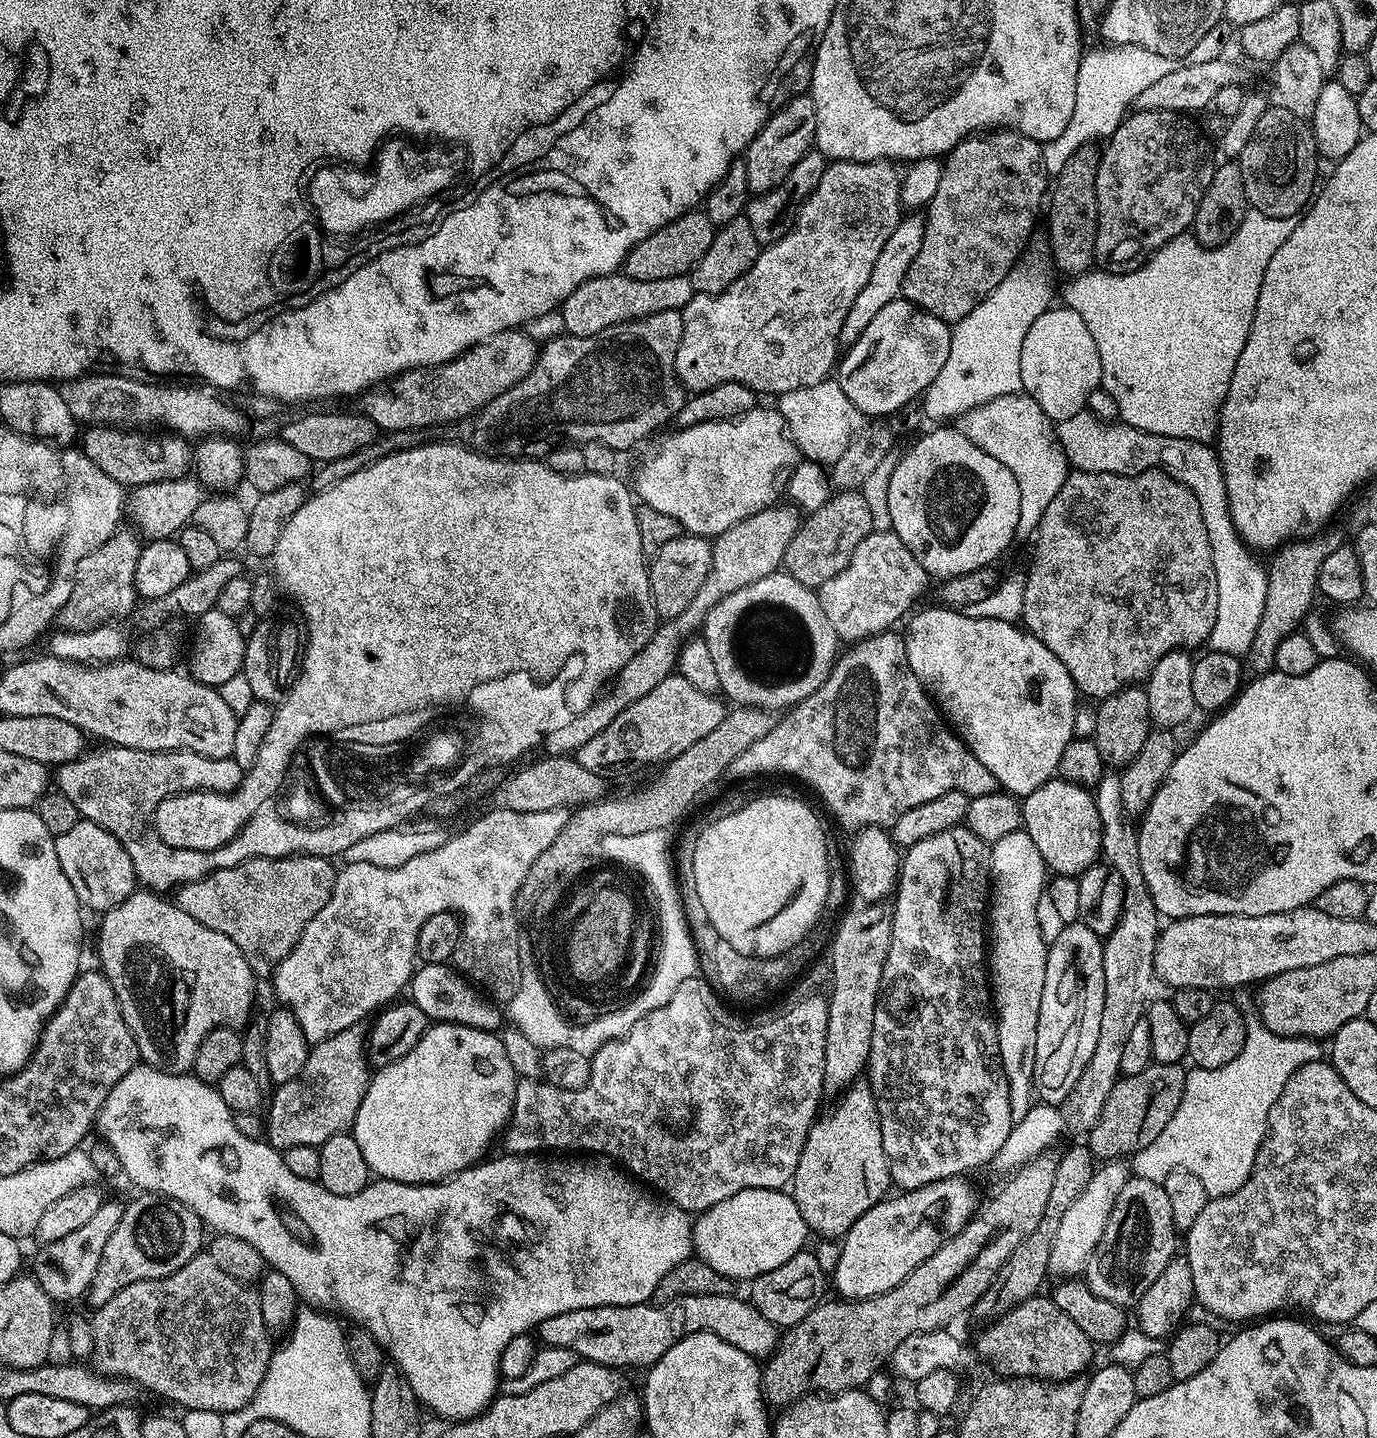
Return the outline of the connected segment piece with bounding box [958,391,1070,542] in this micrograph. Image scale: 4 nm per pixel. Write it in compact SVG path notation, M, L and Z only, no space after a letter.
M1023 391L1006 394L1005 397L994 398L993 401L971 409L961 414L958 427L974 446L978 446L990 458L998 458L1014 478L1023 491L1032 495L1032 500L1025 499L1018 510L1018 526L1016 540L1022 542L1031 537L1036 527L1042 522L1042 514L1050 502L1054 502L1054 494L1062 490L1064 480L1070 475L1070 465L1062 446L1056 437L1056 424L1034 402L1034 398Z

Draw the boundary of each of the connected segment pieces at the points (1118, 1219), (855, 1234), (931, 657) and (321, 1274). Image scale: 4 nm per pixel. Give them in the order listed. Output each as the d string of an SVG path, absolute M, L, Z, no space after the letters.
M1133 1175L1126 1186L1122 1186L1114 1210L1110 1210L1110 1222L1106 1222L1106 1230L1102 1230L1102 1242L1098 1242L1094 1254L1090 1254L1086 1269L1086 1283L1090 1290L1094 1290L1098 1298L1106 1298L1106 1302L1135 1305L1142 1294L1150 1290L1154 1278L1162 1274L1166 1262L1177 1255L1176 1235L1178 1229L1163 1183Z
M951 1176L949 1180L930 1182L921 1188L910 1188L901 1191L900 1196L893 1195L876 1204L850 1230L840 1244L841 1256L838 1258L837 1268L830 1273L830 1284L836 1287L835 1295L842 1300L865 1300L878 1294L886 1294L894 1289L899 1283L936 1250L945 1244L954 1234L958 1234L972 1219L977 1207L978 1199L972 1193L972 1188L967 1184L967 1179Z
M935 607L924 608L916 617L913 615L907 621L907 624L909 623L908 632L905 631L903 637L910 670L914 670L914 674L920 679L928 695L932 697L937 709L946 717L947 723L951 725L956 735L967 744L970 751L974 754L974 758L978 758L978 762L982 762L982 766L986 766L986 770L990 770L990 774L994 774L997 785L1001 789L1011 789L1013 787L1011 785L1012 780L1043 782L1053 779L1054 748L1052 752L1052 728L1071 730L1074 726L1074 714L1078 707L1076 683L1070 678L1066 666L1062 666L1062 662L1058 662L1056 655L1050 650L1046 650L1046 646L1042 646L1042 642L1038 642L1038 638L1034 638L1031 632L1017 626L1015 623L996 621L990 618L970 618L964 616L963 611L955 608Z
M140 1062L116 1083L114 1090L110 1090L106 1102L96 1115L94 1128L97 1133L100 1131L104 1135L101 1136L103 1143L114 1146L121 1173L125 1177L128 1175L140 1190L157 1192L159 1196L169 1196L182 1202L187 1208L194 1210L194 1214L198 1214L198 1218L203 1220L213 1233L234 1234L234 1238L250 1242L250 1246L254 1246L254 1250L262 1254L265 1265L271 1271L281 1272L286 1274L286 1278L290 1278L297 1297L305 1305L319 1308L329 1314L349 1316L353 1325L370 1330L370 1334L374 1334L374 1338L384 1349L387 1359L397 1364L402 1374L406 1374L406 1378L410 1378L410 1386L414 1386L414 1394L421 1405L427 1411L429 1408L430 1411L445 1416L448 1422L471 1420L496 1399L502 1384L500 1359L512 1338L531 1333L536 1325L546 1318L566 1314L570 1310L594 1306L647 1304L651 1301L654 1290L658 1290L658 1282L662 1282L662 1278L666 1278L666 1274L670 1274L674 1266L693 1255L693 1217L677 1204L653 1194L647 1187L637 1183L627 1171L621 1170L615 1163L604 1158L597 1159L597 1164L591 1164L588 1161L591 1159L588 1158L500 1154L497 1160L488 1158L477 1162L458 1175L440 1181L439 1184L403 1184L376 1178L358 1194L343 1196L330 1194L330 1190L323 1188L317 1181L298 1178L291 1170L286 1170L283 1155L273 1148L267 1139L246 1138L246 1134L241 1134L238 1126L234 1126L233 1115L226 1102L222 1102L219 1090L213 1085L203 1084L195 1074L163 1072Z

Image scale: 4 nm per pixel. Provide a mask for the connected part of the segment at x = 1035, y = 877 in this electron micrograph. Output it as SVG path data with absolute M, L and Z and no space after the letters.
M1026 831L1006 834L991 845L992 874L990 877L990 987L994 1001L998 1050L1002 1070L1010 1090L1010 1114L1013 1121L1026 1118L1034 1103L1034 1054L1038 1051L1038 1006L1042 1006L1042 986L1046 982L1046 958L1049 941L1042 938L1038 926L1038 898L1046 892L1046 869L1034 838Z

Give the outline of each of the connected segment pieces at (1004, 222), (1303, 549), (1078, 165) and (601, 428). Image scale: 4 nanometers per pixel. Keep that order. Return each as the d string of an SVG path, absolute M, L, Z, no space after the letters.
M985 130L979 134L973 134L965 138L958 146L954 146L947 156L943 157L942 178L938 181L938 191L929 202L926 215L924 216L924 237L922 246L918 246L918 255L914 262L910 262L910 270L906 270L906 278L902 282L902 296L912 304L929 312L934 318L942 319L945 323L953 326L960 319L965 318L974 307L978 306L983 299L1002 281L1008 271L1018 264L1021 259L1020 251L1028 240L1028 234L1036 222L1036 211L1041 211L1046 200L1046 193L1050 188L1050 180L1044 177L1044 152L1040 149L1039 139L1023 136L1021 132L1011 130Z
M1325 527L1315 536L1290 540L1271 553L1272 561L1267 561L1266 564L1268 574L1266 602L1262 610L1262 618L1258 622L1258 630L1254 634L1246 657L1247 667L1251 671L1253 668L1253 673L1263 674L1273 671L1274 654L1278 654L1278 646L1282 643L1282 638L1297 631L1309 615L1308 607L1311 606L1312 599L1317 599L1318 596L1316 582L1322 562L1328 555L1334 554L1334 550L1345 547L1346 544L1343 534L1332 527Z
M1091 143L1081 144L1075 150L1069 151L1072 153L1069 154L1068 161L1061 166L1056 180L1054 176L1054 187L1046 204L1048 248L1052 251L1053 260L1051 263L1057 273L1065 272L1068 278L1081 276L1096 264L1096 235L1098 234L1096 175L1100 152L1092 147Z
M662 310L660 314L650 314L641 320L627 320L625 324L616 324L607 328L605 332L590 334L589 336L563 335L553 340L543 341L539 345L536 364L520 382L510 390L498 394L487 406L481 408L475 416L463 421L459 425L459 439L475 452L482 452L486 456L499 456L501 458L544 458L549 452L563 445L587 446L591 440L597 440L608 448L632 448L639 440L647 438L651 432L656 432L668 419L679 417L686 399L686 389L676 376L676 355L678 342L682 338L684 317L674 310Z

